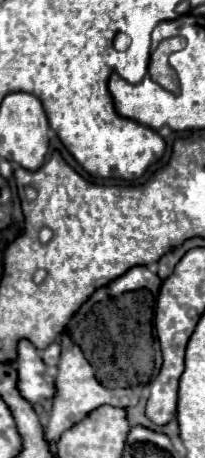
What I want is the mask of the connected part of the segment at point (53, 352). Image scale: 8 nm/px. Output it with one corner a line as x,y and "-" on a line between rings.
53,342
53,344
49,344
43,352
41,352
41,360
47,364
47,366
55,366
57,364
57,360
59,360
59,344
57,342

